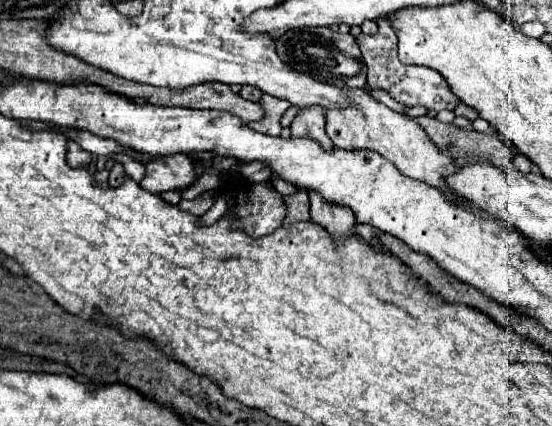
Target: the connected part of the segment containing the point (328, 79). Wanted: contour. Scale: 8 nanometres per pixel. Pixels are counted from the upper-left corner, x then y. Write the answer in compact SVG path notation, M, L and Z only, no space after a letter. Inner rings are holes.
M301 28L301 30L287 32L275 44L277 44L277 54L281 56L281 60L297 72L313 76L313 78L317 78L325 84L333 84L337 88L363 88L367 84L363 56L355 42L355 36L351 36L351 34L339 34L331 28ZM347 60L355 60L361 64L359 74L347 76L347 72L343 70L343 62L347 62Z

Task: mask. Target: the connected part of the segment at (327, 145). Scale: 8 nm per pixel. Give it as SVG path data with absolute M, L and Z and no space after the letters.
M317 106L313 110L301 108L301 112L297 114L297 118L291 124L291 136L293 138L313 138L319 142L319 146L323 150L327 150L327 152L333 150L333 142L325 134L325 110L317 108Z

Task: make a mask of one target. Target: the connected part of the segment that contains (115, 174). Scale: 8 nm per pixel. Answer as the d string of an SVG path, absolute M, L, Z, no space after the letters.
M115 164L115 168L111 170L111 174L109 174L109 186L111 188L117 188L117 186L121 186L123 184L123 180L127 178L127 174L125 174L125 168L121 166L121 164Z

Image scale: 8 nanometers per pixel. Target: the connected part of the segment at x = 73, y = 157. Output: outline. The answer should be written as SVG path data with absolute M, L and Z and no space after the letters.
M69 140L67 144L67 164L77 168L77 166L89 166L91 162L91 154L81 150L81 146L77 146L73 140Z

